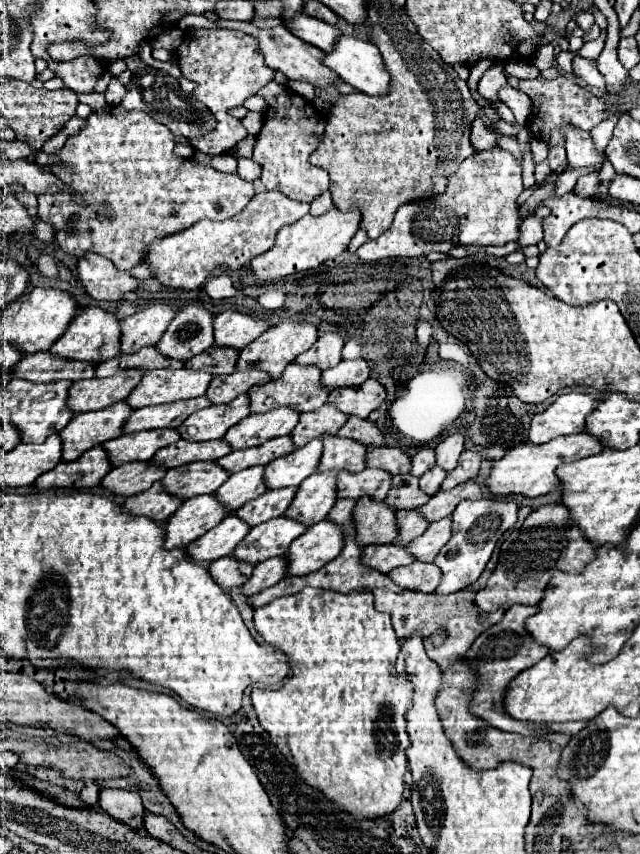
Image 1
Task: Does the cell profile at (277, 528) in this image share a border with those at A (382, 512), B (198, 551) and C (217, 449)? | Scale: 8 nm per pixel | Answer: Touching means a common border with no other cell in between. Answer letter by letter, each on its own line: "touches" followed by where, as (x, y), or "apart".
A: apart
B: touches (240, 541)
C: apart

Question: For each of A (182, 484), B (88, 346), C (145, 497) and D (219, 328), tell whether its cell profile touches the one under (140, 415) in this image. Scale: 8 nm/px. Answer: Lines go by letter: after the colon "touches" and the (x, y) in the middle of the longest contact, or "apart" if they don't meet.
A: apart
B: apart
C: apart
D: apart

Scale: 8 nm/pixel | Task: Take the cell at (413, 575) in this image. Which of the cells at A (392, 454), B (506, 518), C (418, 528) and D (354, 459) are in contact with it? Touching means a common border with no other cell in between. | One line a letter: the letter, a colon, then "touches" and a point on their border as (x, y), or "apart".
A: apart
B: touches (440, 573)
C: apart
D: apart

